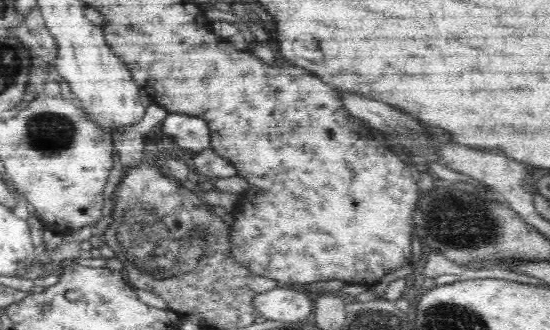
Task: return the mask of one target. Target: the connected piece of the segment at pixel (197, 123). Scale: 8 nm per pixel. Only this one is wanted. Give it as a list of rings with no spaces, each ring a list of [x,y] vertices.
[[[168,112],[161,128],[185,153],[199,153],[210,148],[209,126],[201,118]]]

